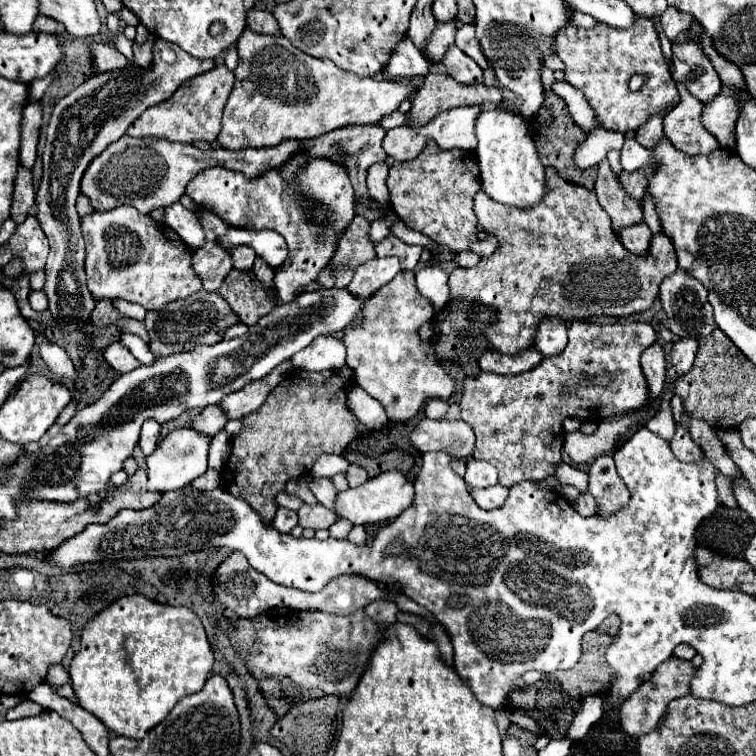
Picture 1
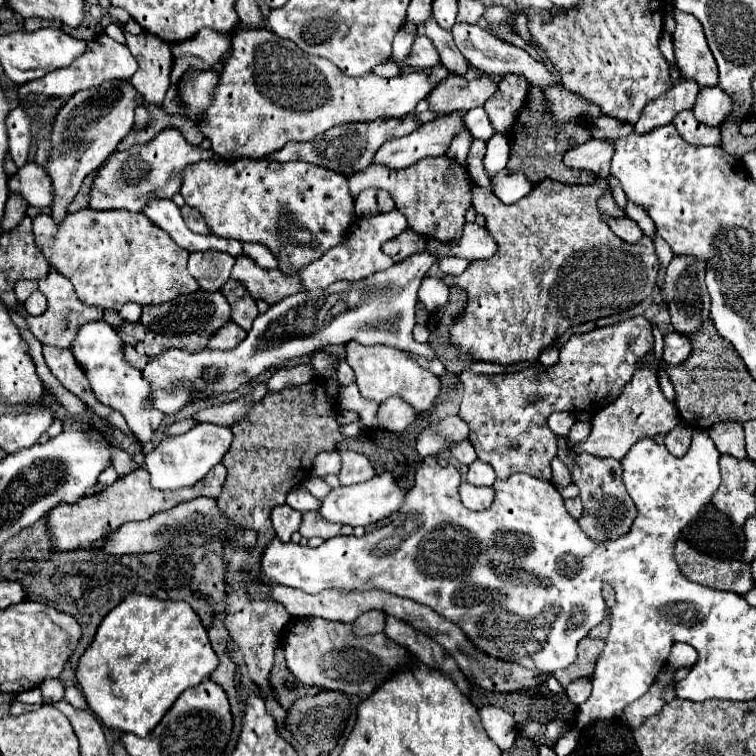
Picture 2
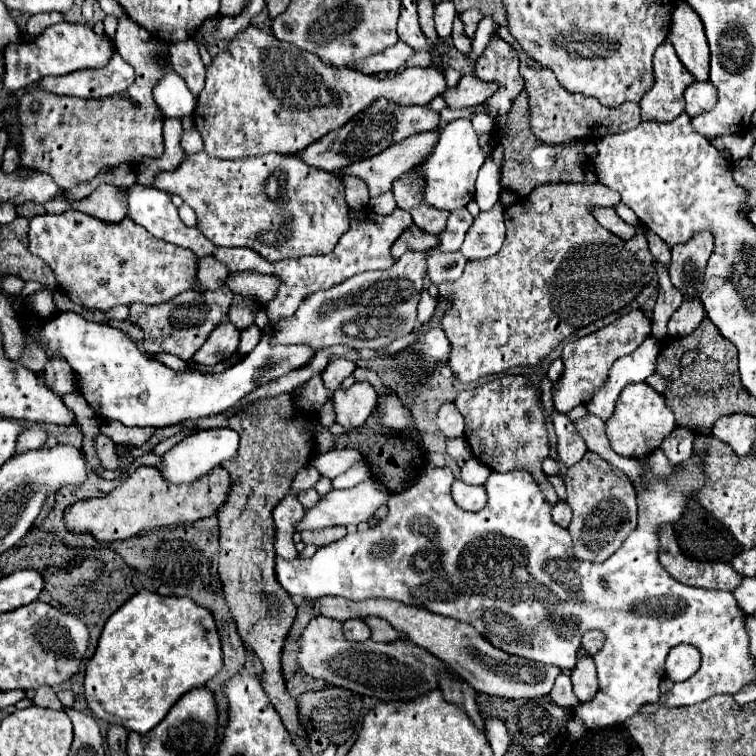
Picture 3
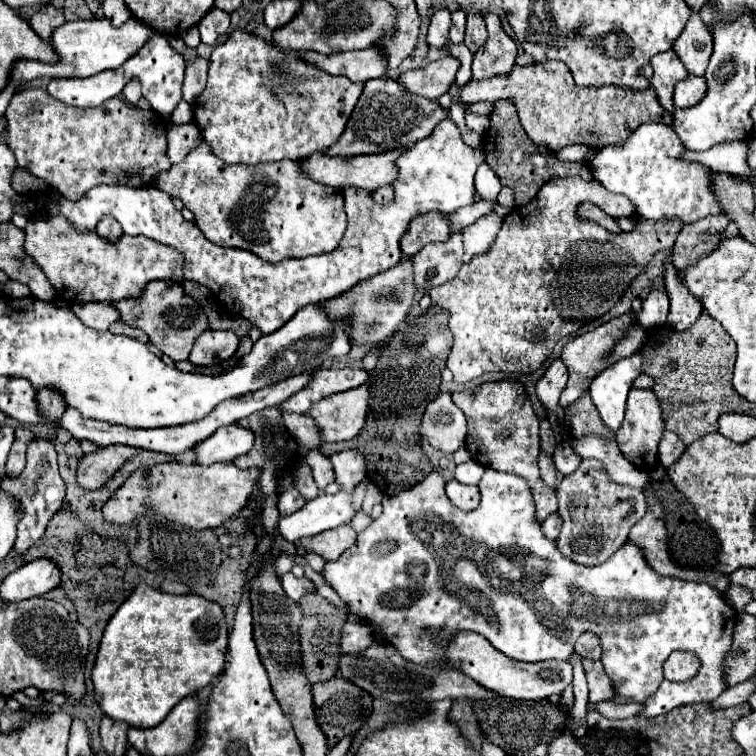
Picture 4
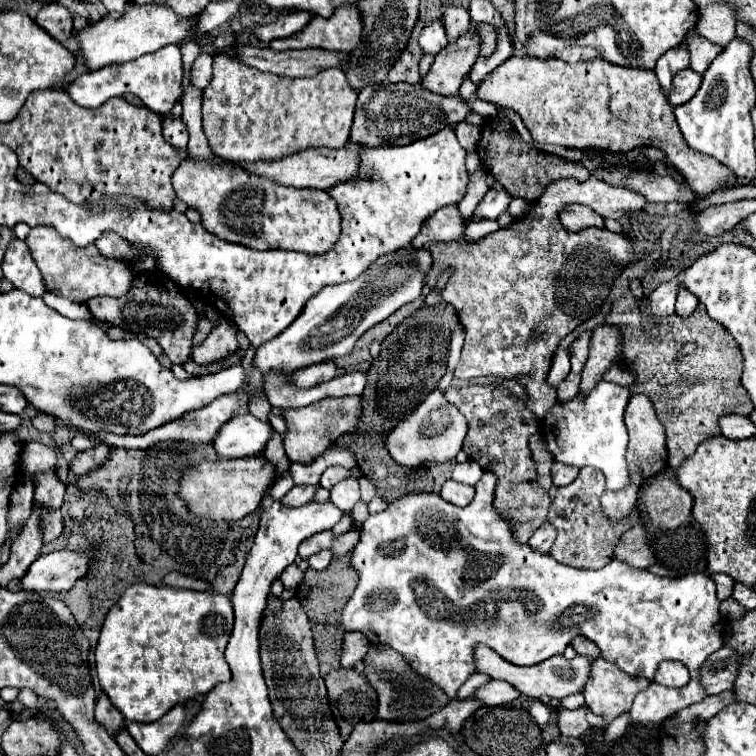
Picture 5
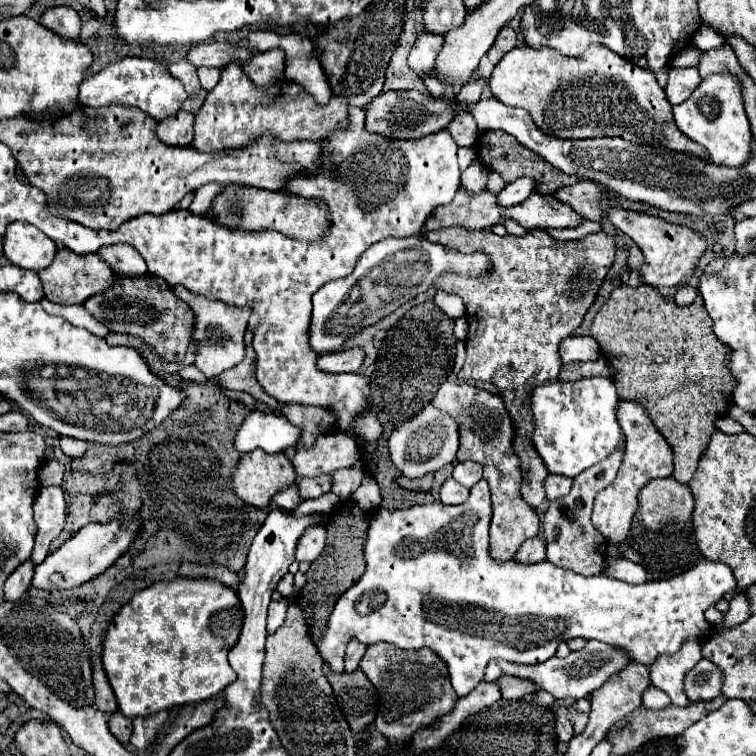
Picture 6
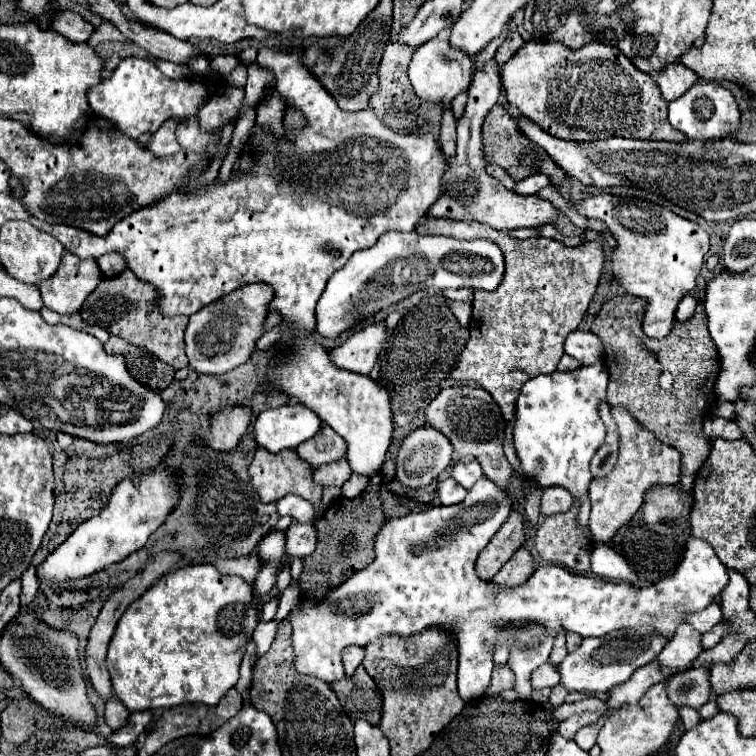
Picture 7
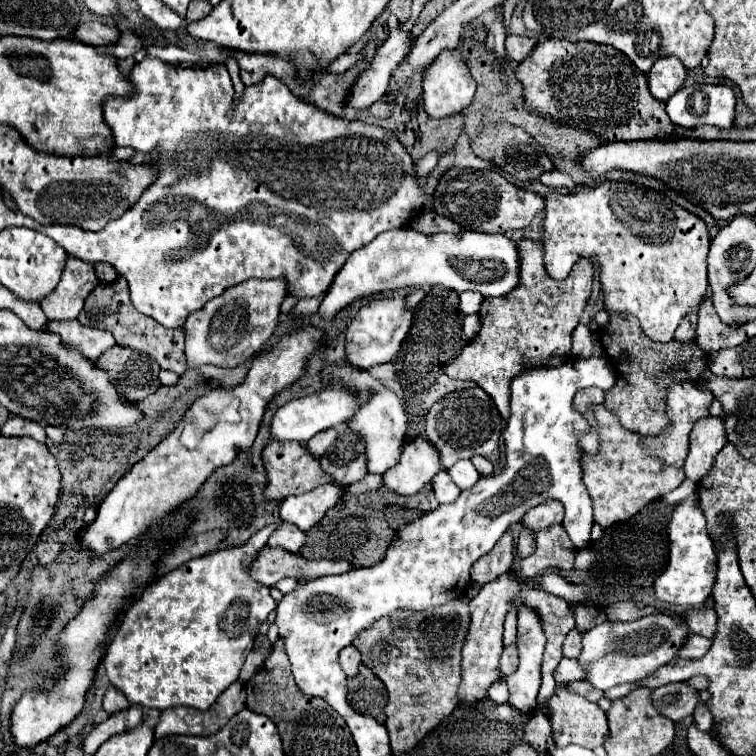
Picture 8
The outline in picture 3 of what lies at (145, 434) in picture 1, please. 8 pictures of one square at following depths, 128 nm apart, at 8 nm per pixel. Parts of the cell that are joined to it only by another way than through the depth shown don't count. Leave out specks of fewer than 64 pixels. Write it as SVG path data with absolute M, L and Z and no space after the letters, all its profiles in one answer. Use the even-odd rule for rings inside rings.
M58 312L50 316L44 322L40 336L46 348L60 352L68 360L74 370L78 390L100 418L120 420L126 426L152 428L164 428L224 412L258 386L308 364L308 360L316 354L308 346L272 346L268 344L268 336L264 336L244 360L220 374L204 376L200 372L174 372L142 354L118 328L90 322L76 312Z

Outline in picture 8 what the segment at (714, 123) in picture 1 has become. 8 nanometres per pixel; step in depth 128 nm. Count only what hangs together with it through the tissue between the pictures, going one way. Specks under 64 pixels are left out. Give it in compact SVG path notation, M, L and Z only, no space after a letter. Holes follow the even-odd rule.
M664 56L648 72L650 92L654 98L666 102L676 90L684 86L686 78L688 78L688 68L684 68L684 64L676 60L676 56Z

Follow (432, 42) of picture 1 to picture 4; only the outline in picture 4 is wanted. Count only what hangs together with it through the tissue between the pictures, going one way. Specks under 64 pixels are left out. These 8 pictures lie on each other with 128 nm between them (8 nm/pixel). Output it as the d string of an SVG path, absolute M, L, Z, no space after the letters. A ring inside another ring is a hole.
M376 46L368 50L352 50L332 56L316 52L298 52L298 56L328 74L348 76L352 82L366 82L370 78L386 76L388 72L388 56L384 56L384 52L380 52L380 48Z

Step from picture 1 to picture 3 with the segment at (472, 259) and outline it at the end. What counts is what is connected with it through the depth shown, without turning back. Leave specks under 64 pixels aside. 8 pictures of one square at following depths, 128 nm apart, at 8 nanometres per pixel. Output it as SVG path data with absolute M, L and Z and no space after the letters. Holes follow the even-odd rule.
M428 252L428 278L432 284L442 284L442 282L452 282L462 276L466 258L460 252Z

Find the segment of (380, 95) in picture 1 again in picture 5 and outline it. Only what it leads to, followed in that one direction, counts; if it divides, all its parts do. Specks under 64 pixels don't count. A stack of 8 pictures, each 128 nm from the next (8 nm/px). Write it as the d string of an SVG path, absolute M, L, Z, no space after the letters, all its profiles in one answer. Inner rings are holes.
M470 26L470 32L468 32L468 34L460 36L456 42L448 44L448 46L436 56L436 60L432 62L428 74L424 74L424 78L422 78L422 88L432 90L432 92L436 92L436 94L440 94L440 96L456 96L456 94L458 94L458 88L460 88L460 84L462 84L462 78L470 72L472 64L474 64L476 58L480 56L480 42L478 42L478 38L474 38L472 30L474 30L474 26ZM218 52L214 56L212 82L202 96L202 124L210 148L216 156L232 162L252 162L252 160L276 160L276 156L290 156L292 152L302 152L304 148L342 148L348 142L354 104L358 92L348 88L348 80L342 70L328 68L314 78L288 78L272 76L270 72L256 72L240 64L236 56L224 56Z

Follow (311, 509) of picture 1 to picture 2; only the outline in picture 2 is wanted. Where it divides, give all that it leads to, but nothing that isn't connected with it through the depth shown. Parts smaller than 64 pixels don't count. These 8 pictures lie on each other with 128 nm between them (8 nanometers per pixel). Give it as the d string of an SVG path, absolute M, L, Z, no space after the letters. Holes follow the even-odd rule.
M304 512L302 514L302 526L300 526L300 534L306 536L306 538L312 538L312 536L320 536L324 540L328 538L334 538L340 534L340 524L332 524L332 522L326 522L320 512Z

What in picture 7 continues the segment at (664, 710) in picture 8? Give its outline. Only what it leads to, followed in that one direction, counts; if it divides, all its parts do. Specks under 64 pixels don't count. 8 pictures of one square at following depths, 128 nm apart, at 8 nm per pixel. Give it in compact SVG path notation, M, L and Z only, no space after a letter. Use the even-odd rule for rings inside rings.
M690 668L686 672L680 672L674 676L668 684L668 696L674 702L674 706L690 706L690 708L700 708L710 700L710 690L708 686L708 668Z

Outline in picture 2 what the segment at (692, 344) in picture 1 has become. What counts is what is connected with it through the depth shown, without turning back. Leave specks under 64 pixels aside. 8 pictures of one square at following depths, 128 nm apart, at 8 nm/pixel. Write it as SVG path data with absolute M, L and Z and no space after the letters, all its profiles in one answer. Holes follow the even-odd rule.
M672 332L666 336L666 346L664 346L664 358L668 364L682 364L692 352L692 344L688 336L680 336L678 332Z

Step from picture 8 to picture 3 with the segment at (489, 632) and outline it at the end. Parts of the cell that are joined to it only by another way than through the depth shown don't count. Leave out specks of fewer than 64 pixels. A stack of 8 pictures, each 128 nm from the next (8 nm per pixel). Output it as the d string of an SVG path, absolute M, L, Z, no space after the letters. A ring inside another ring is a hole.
M558 500L554 510L552 510L552 518L556 520L556 524L566 528L570 524L570 520L572 520L572 508L568 508L568 504L564 500Z

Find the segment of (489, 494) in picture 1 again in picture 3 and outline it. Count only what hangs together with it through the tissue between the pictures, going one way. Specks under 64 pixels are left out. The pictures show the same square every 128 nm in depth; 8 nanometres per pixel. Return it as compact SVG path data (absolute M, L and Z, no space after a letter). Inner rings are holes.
M456 480L452 484L452 498L454 502L464 510L482 510L488 502L488 494L484 492L484 486L470 486L462 480Z

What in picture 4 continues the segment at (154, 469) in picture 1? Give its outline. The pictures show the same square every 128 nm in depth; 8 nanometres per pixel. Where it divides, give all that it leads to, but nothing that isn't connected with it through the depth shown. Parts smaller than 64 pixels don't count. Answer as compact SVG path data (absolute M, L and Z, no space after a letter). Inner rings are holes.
M236 424L218 428L208 440L200 442L196 448L192 448L196 456L196 464L208 466L216 462L232 462L234 458L242 456L252 448L254 434L246 428L240 428Z

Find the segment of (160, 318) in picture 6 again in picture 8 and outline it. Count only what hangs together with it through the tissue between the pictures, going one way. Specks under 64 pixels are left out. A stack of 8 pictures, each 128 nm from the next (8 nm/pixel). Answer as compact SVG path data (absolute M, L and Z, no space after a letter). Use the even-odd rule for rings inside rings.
M118 276L112 284L98 284L98 288L94 288L92 294L86 298L78 320L84 326L108 330L116 338L116 344L120 344L120 346L150 354L160 364L162 370L172 370L178 376L182 376L186 370L182 328L164 328L162 324L158 324L150 316L136 312L136 308L132 308L128 282L124 280L124 276Z

